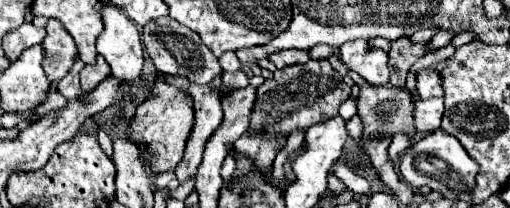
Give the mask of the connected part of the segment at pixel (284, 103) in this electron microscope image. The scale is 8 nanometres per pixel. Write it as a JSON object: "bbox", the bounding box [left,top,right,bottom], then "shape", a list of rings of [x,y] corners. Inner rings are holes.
{"bbox":[247,60,351,138],"shape":[[[309,60],[307,64],[279,68],[271,80],[265,80],[265,84],[257,88],[247,132],[269,134],[271,138],[285,138],[295,130],[305,132],[307,128],[337,116],[339,106],[349,98],[349,92],[351,88],[327,60]]]}

